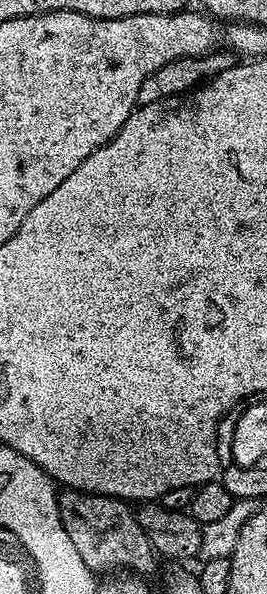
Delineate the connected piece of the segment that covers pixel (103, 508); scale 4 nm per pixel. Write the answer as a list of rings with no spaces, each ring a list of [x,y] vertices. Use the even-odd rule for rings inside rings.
[[[66,488],[59,493],[58,511],[60,512],[60,524],[64,524],[64,532],[68,532],[68,540],[72,540],[76,552],[80,552],[80,560],[84,560],[84,564],[95,575],[101,576],[109,570],[122,570],[118,572],[139,570],[140,573],[146,574],[153,568],[156,553],[150,546],[144,528],[138,523],[137,513],[132,509],[131,503],[107,494],[89,494],[83,490]]]

